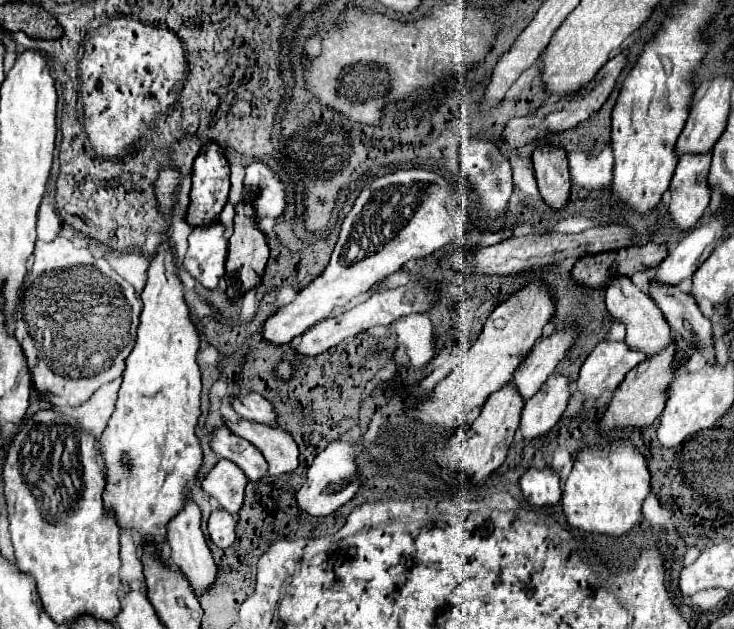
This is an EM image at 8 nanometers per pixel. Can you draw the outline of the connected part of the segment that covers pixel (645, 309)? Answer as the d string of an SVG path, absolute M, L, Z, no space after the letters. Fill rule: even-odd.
M614 277L610 281L610 285L606 289L606 307L614 321L620 321L626 325L624 343L636 351L642 351L646 357L654 357L660 351L664 351L666 347L670 347L672 343L676 343L676 339L672 337L672 329L668 327L662 311L656 307L656 303L650 299L650 295L646 295L642 289L638 289L630 279Z

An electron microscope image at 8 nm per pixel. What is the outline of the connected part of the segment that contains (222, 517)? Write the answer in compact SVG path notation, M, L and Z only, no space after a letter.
M212 511L210 519L208 519L208 533L210 539L218 545L218 547L230 547L236 539L236 517L230 515L228 511Z

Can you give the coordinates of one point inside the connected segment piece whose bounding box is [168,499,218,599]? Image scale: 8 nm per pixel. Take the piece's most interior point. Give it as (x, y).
(189, 550)

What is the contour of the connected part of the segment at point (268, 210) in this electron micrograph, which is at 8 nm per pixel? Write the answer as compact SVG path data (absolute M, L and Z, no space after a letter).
M250 163L246 167L246 175L242 181L242 203L250 203L256 215L256 221L262 221L264 217L276 219L284 211L284 185L274 177L274 173L264 163Z

